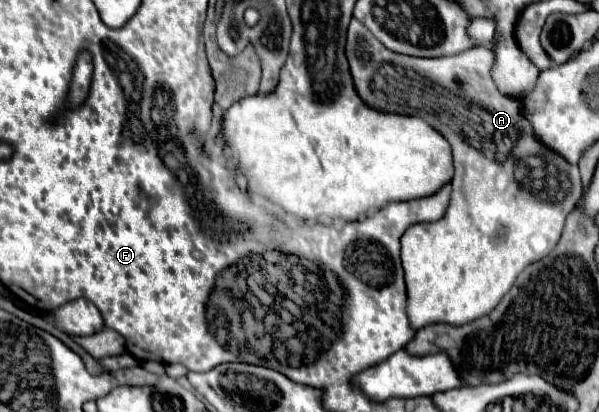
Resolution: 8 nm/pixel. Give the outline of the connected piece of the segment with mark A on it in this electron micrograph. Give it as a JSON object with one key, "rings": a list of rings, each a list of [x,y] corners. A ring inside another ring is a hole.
{"rings":[[[352,19],[348,27],[346,55],[356,91],[370,107],[386,113],[418,115],[442,133],[454,151],[456,173],[452,179],[450,205],[444,217],[432,223],[416,223],[402,235],[402,267],[406,275],[408,317],[412,327],[422,329],[430,323],[464,325],[472,319],[488,315],[508,293],[516,277],[556,247],[562,235],[564,219],[582,195],[578,167],[564,161],[564,157],[558,157],[552,149],[538,141],[520,99],[506,97],[496,89],[496,83],[490,77],[494,65],[494,55],[490,51],[482,51],[478,47],[460,55],[436,59],[400,55],[380,45],[364,23]],[[450,211],[458,217],[450,217]]]}

